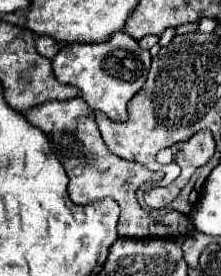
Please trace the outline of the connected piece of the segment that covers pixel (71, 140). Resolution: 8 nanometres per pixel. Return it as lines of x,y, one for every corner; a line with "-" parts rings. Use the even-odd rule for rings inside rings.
80,97
68,99
68,101
48,101
42,105
36,105
28,111
22,111
28,123
38,127
50,141
52,151
62,161
70,183
68,183
68,195
76,205
88,205
102,197
112,197
118,201
122,213
118,219
118,235
120,237
176,237
188,233
188,221
184,221
184,215
168,215
168,223
164,221
164,213
148,213
140,209
134,193
136,189
156,179
152,171
146,171
146,167
138,163
130,163
126,159
114,157
108,147
102,143
102,137
98,135
98,127
94,123
94,111
88,107
88,103

